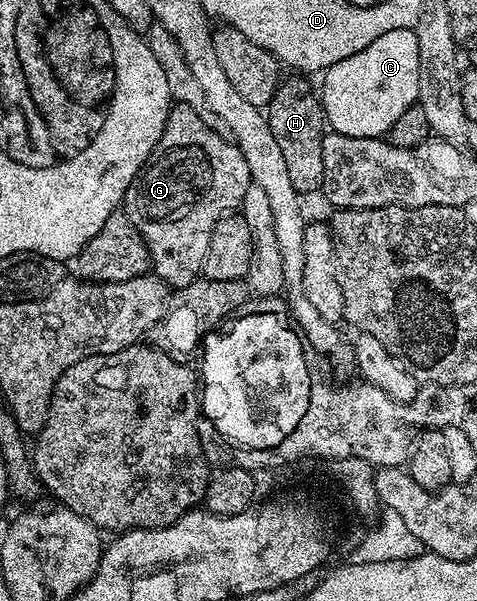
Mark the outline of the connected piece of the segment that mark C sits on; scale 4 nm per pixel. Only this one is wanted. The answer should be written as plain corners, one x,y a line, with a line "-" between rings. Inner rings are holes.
414,28
387,31
365,51
333,63
322,74
321,100
325,121
334,132
354,137
383,137
393,123
419,100
419,60

